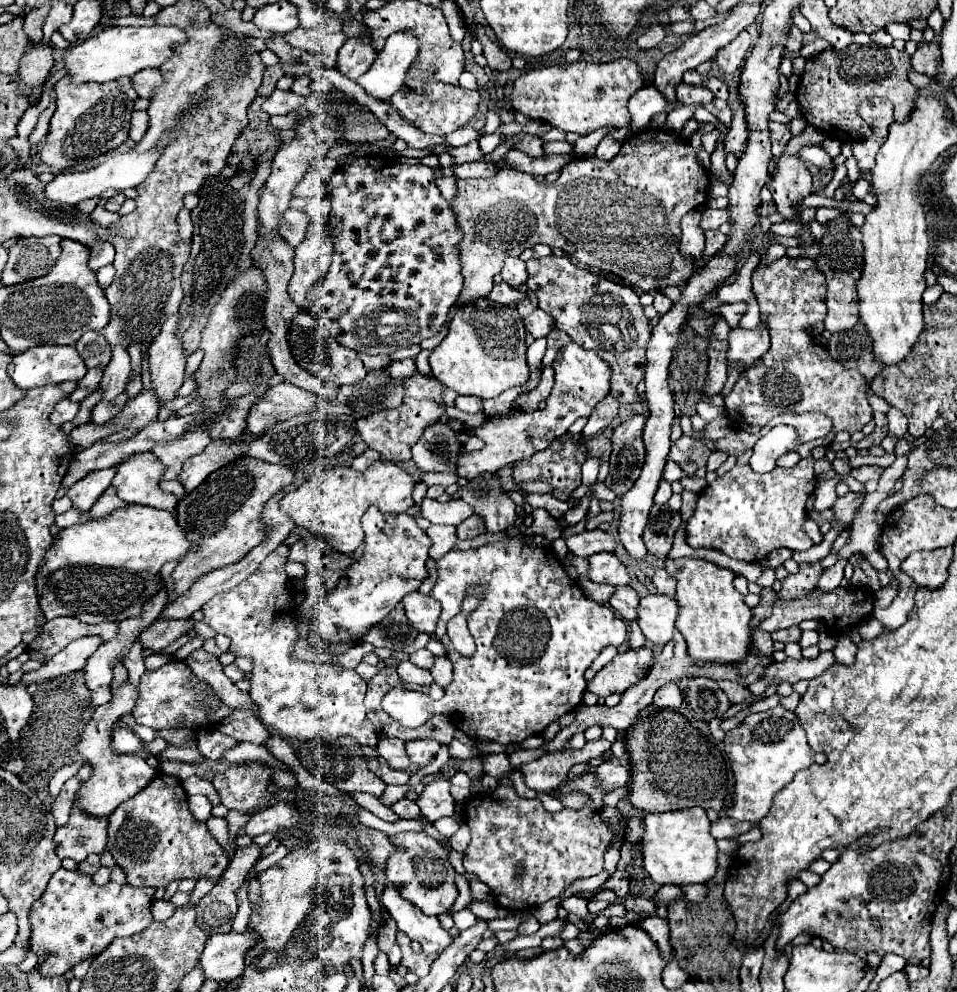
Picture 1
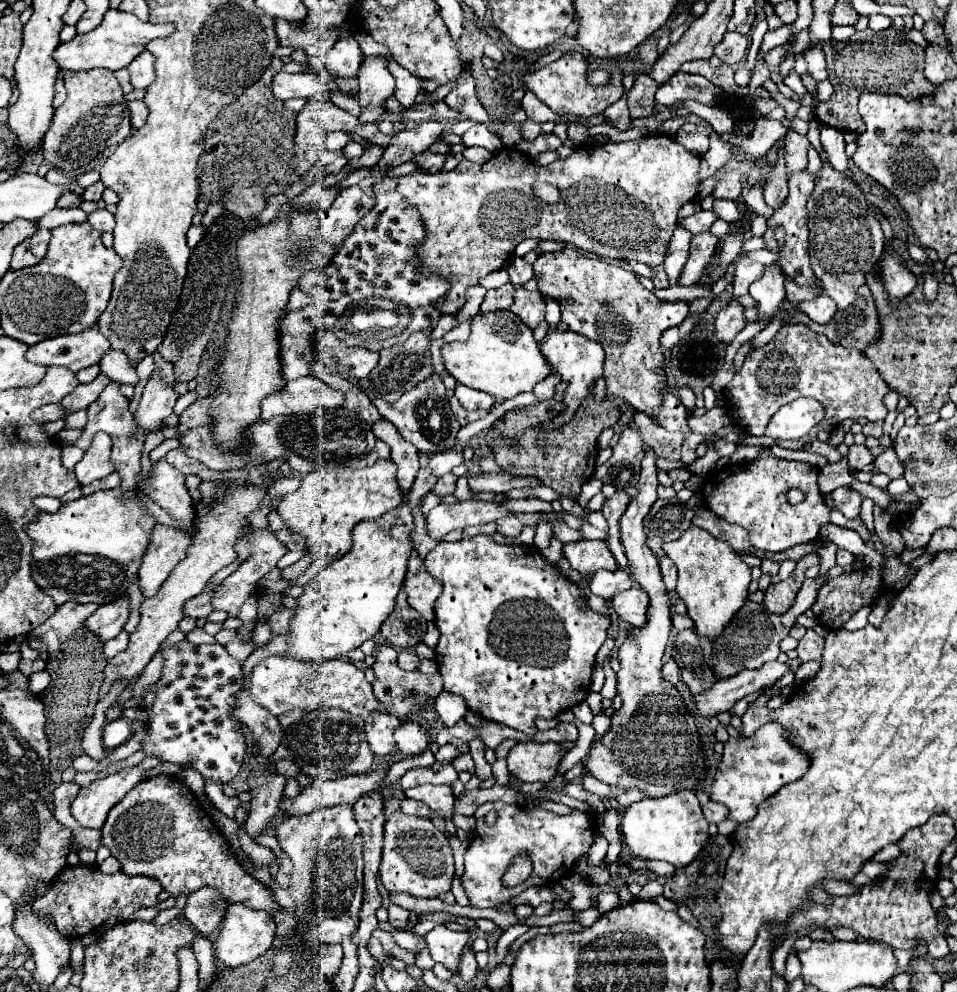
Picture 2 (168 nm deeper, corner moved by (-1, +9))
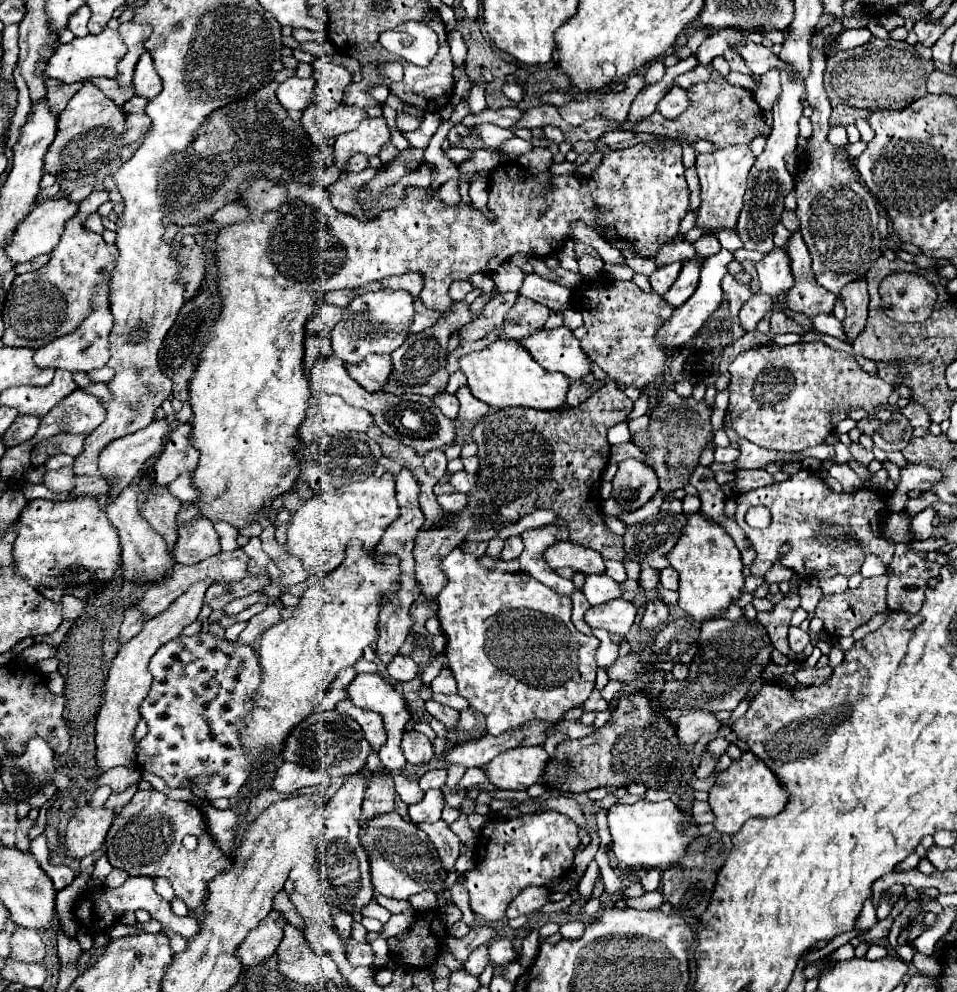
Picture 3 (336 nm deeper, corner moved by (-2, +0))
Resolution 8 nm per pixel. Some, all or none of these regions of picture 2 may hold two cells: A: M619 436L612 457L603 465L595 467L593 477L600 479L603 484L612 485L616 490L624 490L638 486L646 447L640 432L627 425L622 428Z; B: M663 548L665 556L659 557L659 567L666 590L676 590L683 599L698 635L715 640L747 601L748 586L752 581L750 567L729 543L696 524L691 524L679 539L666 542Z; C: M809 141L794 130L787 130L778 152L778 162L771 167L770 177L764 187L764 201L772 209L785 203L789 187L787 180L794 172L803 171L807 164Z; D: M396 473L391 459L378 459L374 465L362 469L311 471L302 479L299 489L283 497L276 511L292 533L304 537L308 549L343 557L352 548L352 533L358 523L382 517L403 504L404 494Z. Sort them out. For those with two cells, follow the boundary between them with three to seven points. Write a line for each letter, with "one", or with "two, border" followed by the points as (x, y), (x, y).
A: one
B: two, border (665, 556), (669, 558), (676, 569), (675, 589)
C: two, border (782, 145), (784, 146), (782, 160), (787, 178)
D: one

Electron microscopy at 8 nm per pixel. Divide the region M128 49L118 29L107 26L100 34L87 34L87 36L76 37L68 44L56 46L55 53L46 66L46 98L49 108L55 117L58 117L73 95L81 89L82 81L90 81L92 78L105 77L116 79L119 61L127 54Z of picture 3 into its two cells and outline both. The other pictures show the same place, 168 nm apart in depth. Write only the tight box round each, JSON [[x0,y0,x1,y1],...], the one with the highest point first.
[[46,26,127,84],[44,78,82,117]]

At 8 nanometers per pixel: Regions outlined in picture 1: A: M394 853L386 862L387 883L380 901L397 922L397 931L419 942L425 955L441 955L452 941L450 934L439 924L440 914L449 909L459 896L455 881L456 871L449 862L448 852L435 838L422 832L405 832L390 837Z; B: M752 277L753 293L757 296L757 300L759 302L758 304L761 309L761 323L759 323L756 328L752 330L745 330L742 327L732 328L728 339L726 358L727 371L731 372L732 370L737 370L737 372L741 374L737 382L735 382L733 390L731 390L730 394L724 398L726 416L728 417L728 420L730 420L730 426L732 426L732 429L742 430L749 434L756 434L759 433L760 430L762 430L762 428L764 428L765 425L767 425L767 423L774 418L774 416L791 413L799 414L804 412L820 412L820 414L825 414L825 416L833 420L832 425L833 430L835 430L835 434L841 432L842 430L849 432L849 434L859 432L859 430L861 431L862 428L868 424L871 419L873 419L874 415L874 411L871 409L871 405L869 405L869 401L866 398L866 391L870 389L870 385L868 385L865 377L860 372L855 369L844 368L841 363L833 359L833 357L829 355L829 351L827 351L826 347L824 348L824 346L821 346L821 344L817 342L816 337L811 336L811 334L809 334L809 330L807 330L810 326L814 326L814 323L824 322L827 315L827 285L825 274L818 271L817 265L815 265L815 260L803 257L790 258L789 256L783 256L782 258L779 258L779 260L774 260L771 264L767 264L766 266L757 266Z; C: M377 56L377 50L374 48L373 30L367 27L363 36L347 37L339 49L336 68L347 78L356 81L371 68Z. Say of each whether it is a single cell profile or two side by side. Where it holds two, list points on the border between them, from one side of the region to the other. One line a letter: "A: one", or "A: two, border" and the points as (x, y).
A: two, border (387, 881), (402, 896), (424, 913), (436, 916)
B: two, border (761, 321), (767, 328), (769, 346), (742, 375)
C: one

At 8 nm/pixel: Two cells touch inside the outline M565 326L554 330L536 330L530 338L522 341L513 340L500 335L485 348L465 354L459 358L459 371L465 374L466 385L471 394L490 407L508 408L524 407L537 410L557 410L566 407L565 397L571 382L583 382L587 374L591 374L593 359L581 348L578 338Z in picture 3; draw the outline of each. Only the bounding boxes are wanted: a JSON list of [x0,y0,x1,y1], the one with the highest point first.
[[520,326,594,382],[459,335,571,410]]

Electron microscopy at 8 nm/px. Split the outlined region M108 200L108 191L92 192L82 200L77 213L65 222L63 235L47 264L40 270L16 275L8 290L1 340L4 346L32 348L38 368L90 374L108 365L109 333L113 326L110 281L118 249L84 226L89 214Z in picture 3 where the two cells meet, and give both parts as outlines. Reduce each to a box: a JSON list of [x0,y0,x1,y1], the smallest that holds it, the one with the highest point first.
[[2,191,118,351],[33,285,113,373]]

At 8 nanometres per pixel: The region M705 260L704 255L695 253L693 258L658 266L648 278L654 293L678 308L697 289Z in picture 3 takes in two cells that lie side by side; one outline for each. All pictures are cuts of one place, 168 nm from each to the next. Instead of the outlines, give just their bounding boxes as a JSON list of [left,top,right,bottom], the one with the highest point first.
[[662,253,705,309],[648,261,682,296]]

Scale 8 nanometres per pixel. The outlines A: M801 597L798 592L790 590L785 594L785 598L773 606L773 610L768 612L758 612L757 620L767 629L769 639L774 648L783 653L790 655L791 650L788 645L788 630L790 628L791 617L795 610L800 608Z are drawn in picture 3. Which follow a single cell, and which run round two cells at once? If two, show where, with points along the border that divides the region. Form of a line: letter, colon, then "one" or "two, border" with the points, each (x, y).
A: one

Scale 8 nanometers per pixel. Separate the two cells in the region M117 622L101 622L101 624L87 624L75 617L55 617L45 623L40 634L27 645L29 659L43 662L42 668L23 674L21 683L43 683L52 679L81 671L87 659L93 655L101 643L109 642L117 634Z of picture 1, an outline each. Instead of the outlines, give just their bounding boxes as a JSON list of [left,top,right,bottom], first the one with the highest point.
[[27,617,117,662],[21,636,102,683]]

